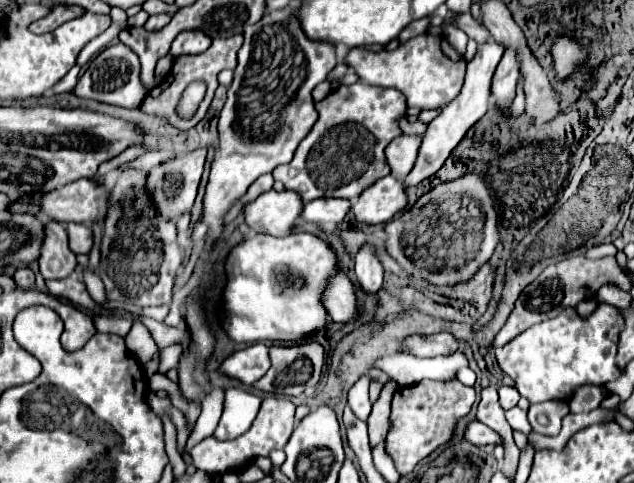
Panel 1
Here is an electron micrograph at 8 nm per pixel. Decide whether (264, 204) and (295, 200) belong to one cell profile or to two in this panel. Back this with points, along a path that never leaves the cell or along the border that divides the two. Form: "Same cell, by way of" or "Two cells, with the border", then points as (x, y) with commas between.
Same cell, by way of (280, 201)

